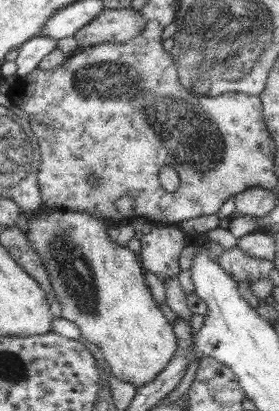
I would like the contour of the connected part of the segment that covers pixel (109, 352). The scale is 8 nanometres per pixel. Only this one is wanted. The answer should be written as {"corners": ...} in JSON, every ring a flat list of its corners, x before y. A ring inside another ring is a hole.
{"corners":[[46,208,37,215,28,215,27,223,25,237,47,269,55,299,61,305,61,317,74,322,80,328,82,339,98,346,112,376,129,382,136,389,155,380,177,354,178,339,173,331,174,327,159,309,147,286,145,270,138,255,129,247,111,242,107,220,95,218,87,212]]}

